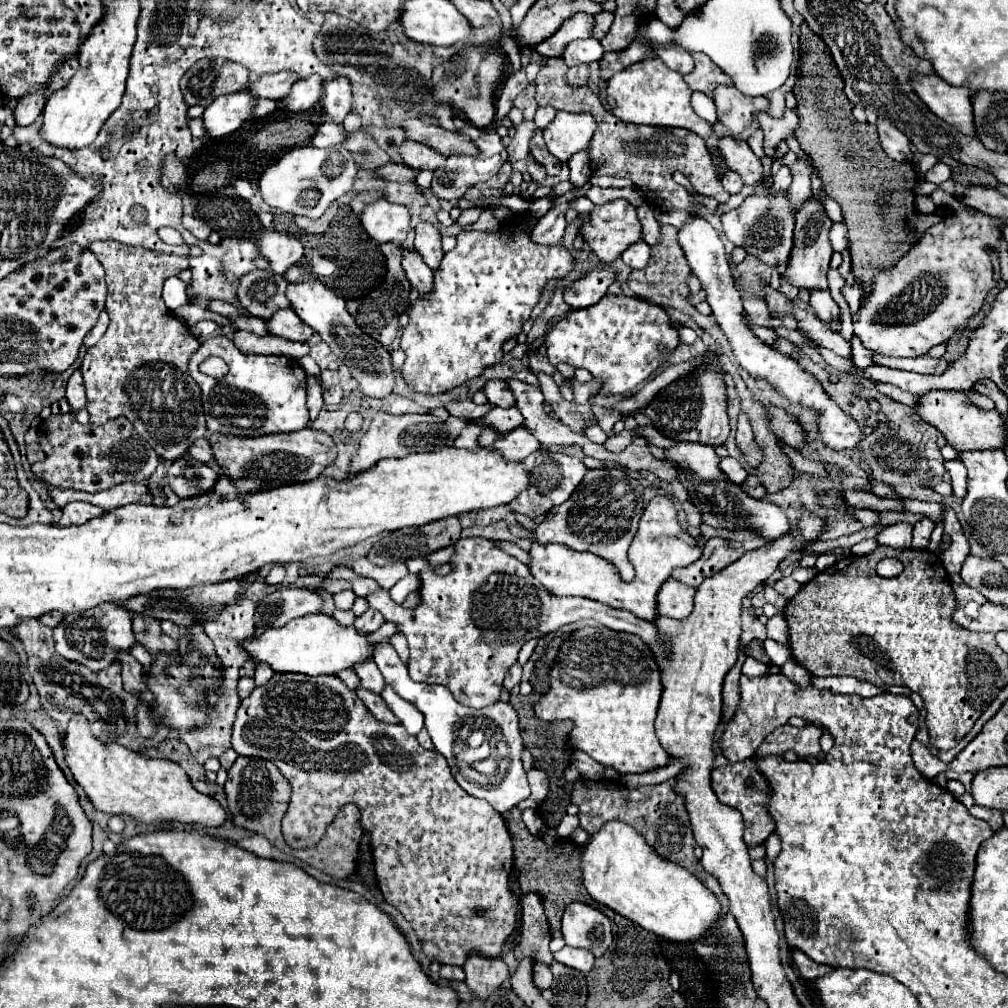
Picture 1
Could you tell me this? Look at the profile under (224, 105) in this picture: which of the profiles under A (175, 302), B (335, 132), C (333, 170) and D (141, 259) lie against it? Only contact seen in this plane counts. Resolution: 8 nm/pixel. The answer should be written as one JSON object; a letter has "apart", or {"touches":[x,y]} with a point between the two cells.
{"A":"apart","B":"apart","C":"apart","D":"apart"}

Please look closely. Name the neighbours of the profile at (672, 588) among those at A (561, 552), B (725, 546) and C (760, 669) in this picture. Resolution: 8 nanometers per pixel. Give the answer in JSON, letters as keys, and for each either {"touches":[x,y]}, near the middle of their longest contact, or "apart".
{"A":{"touches":[656,594]},"B":{"touches":[682,582]},"C":"apart"}

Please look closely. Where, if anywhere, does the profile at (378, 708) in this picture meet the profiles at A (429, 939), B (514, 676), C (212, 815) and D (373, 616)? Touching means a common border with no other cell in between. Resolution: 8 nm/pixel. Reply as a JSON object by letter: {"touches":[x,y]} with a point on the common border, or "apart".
{"A":{"touches":[373,713]},"B":"apart","C":"apart","D":"apart"}

